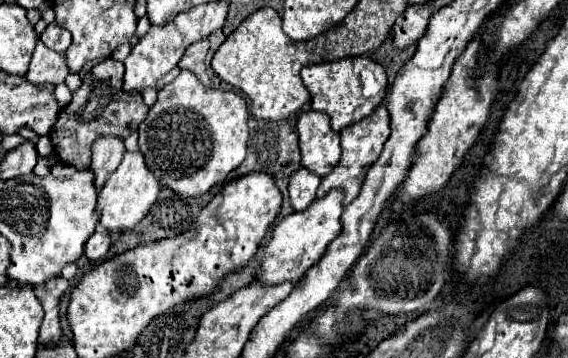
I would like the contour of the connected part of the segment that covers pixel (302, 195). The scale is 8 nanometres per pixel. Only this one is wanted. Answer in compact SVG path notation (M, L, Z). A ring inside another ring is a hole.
M298 169L290 177L290 185L288 185L292 207L296 211L304 211L316 199L318 185L320 185L320 177L318 175L312 175L308 169Z

